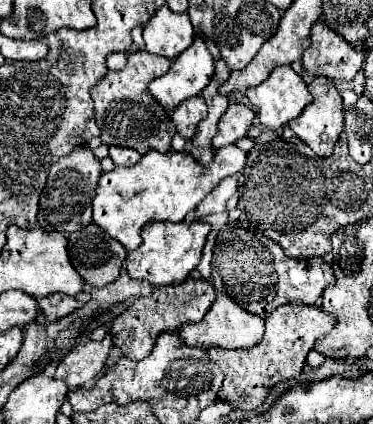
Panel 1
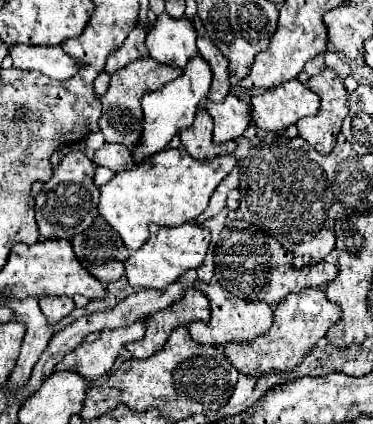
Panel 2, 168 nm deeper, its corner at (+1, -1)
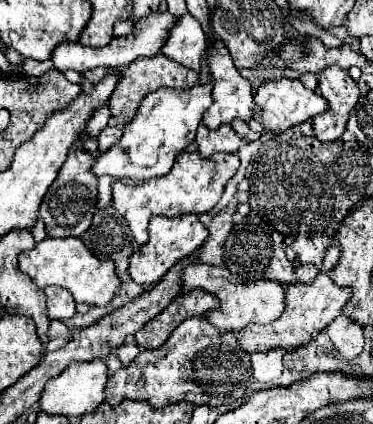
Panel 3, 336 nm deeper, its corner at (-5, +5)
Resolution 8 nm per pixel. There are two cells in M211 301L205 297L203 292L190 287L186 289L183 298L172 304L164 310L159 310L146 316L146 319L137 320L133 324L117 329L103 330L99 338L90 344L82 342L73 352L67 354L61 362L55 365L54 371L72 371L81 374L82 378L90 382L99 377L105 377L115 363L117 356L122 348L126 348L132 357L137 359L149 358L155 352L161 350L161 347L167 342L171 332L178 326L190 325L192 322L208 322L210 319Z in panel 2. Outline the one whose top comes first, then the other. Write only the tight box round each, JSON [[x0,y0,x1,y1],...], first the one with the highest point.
[[124,287,211,359],[54,319,146,382]]

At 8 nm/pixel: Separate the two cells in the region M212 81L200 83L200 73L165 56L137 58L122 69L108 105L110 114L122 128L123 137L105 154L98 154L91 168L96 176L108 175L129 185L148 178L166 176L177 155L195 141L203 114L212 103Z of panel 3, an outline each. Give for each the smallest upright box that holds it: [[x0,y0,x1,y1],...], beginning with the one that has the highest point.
[[109,53,200,129],[91,81,212,185]]

